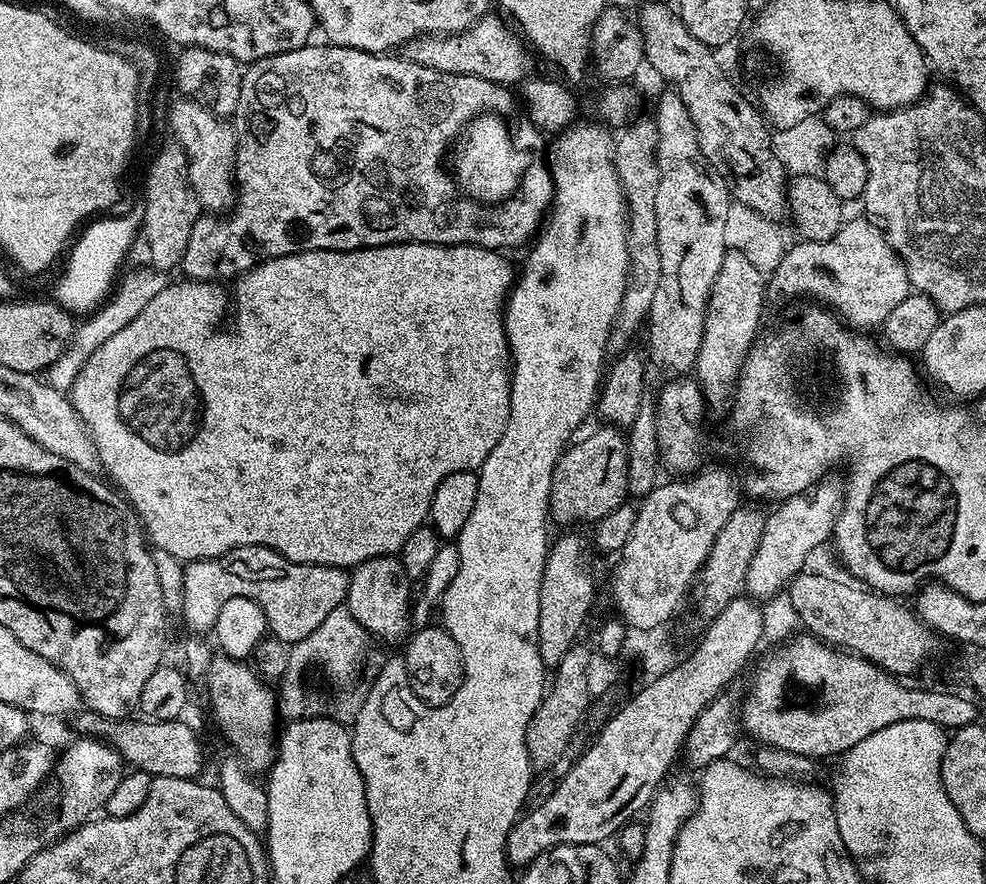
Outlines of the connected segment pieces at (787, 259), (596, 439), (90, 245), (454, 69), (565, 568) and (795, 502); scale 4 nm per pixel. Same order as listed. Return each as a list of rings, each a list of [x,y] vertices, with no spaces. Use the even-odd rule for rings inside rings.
[[[849,219],[840,225],[838,234],[834,234],[834,238],[829,240],[804,240],[799,242],[800,244],[793,243],[770,273],[771,291],[773,288],[780,296],[815,298],[821,305],[827,306],[843,317],[853,329],[879,329],[890,314],[890,310],[894,310],[898,302],[902,302],[910,295],[910,285],[904,264],[888,244],[883,231],[871,219],[863,219]]]
[[[600,426],[597,432],[578,440],[565,447],[552,471],[548,510],[553,525],[601,520],[610,514],[610,510],[618,510],[618,506],[629,499],[628,441],[625,433],[616,426]]]
[[[136,204],[128,212],[120,216],[102,216],[91,221],[73,243],[73,250],[68,258],[66,268],[56,286],[53,299],[64,311],[78,316],[90,314],[96,310],[113,291],[115,282],[123,269],[122,262],[125,260],[135,238],[139,237],[144,223],[144,207]]]
[[[492,15],[481,16],[465,32],[415,36],[414,39],[403,45],[403,59],[414,62],[418,66],[426,66],[430,70],[445,72],[452,77],[462,76],[489,80],[505,86],[519,85],[533,75],[533,53],[527,43],[499,15],[496,15],[497,17]]]
[[[560,536],[551,541],[538,598],[538,654],[542,654],[545,669],[556,669],[566,658],[572,645],[581,639],[580,631],[592,612],[596,588],[588,573],[588,548],[590,552],[589,541],[587,544],[580,536]]]
[[[825,478],[819,484],[811,487],[798,496],[789,500],[779,501],[773,512],[769,511],[764,517],[764,529],[758,550],[754,558],[750,558],[748,573],[744,579],[747,595],[757,602],[765,602],[771,596],[785,591],[788,583],[798,573],[805,571],[808,555],[819,544],[829,543],[836,529],[836,519],[840,506],[844,502],[844,489],[841,481]]]

